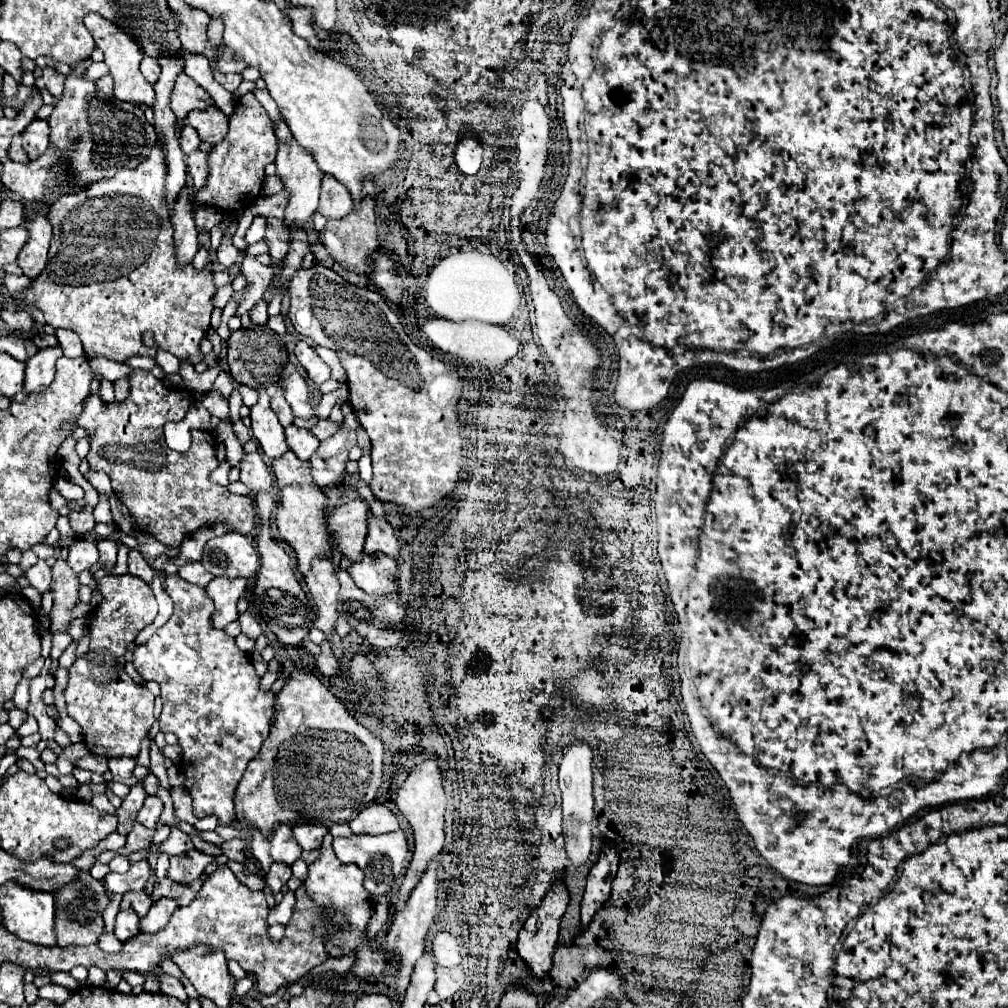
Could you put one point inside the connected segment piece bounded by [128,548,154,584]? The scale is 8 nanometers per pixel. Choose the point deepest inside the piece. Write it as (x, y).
(137, 565)

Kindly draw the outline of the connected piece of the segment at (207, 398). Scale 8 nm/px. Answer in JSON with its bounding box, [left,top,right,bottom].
[202,390,230,420]

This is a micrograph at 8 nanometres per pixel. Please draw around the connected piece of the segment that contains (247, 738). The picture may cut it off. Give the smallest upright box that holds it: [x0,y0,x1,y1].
[134,574,276,824]

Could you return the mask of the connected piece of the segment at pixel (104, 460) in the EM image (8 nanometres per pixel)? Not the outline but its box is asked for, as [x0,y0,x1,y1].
[76,369,256,548]

